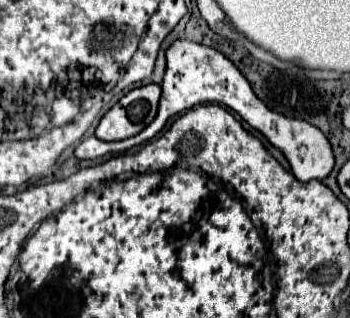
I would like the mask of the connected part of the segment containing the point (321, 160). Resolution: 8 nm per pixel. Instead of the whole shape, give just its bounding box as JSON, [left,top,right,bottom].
[76,38,334,182]

